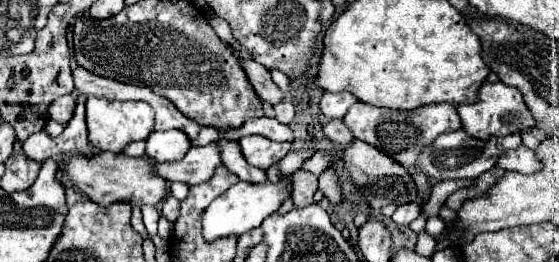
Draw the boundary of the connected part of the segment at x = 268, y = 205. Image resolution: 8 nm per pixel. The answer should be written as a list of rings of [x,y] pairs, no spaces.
[[[293,174],[281,176],[277,182],[261,182],[261,184],[251,184],[251,182],[237,182],[233,184],[223,196],[215,198],[211,202],[211,206],[203,212],[203,236],[207,238],[207,242],[213,242],[217,238],[225,238],[225,236],[241,236],[245,232],[249,232],[251,228],[257,228],[263,224],[265,218],[269,218],[269,214],[277,212],[281,208],[281,204],[291,196],[293,192]]]

